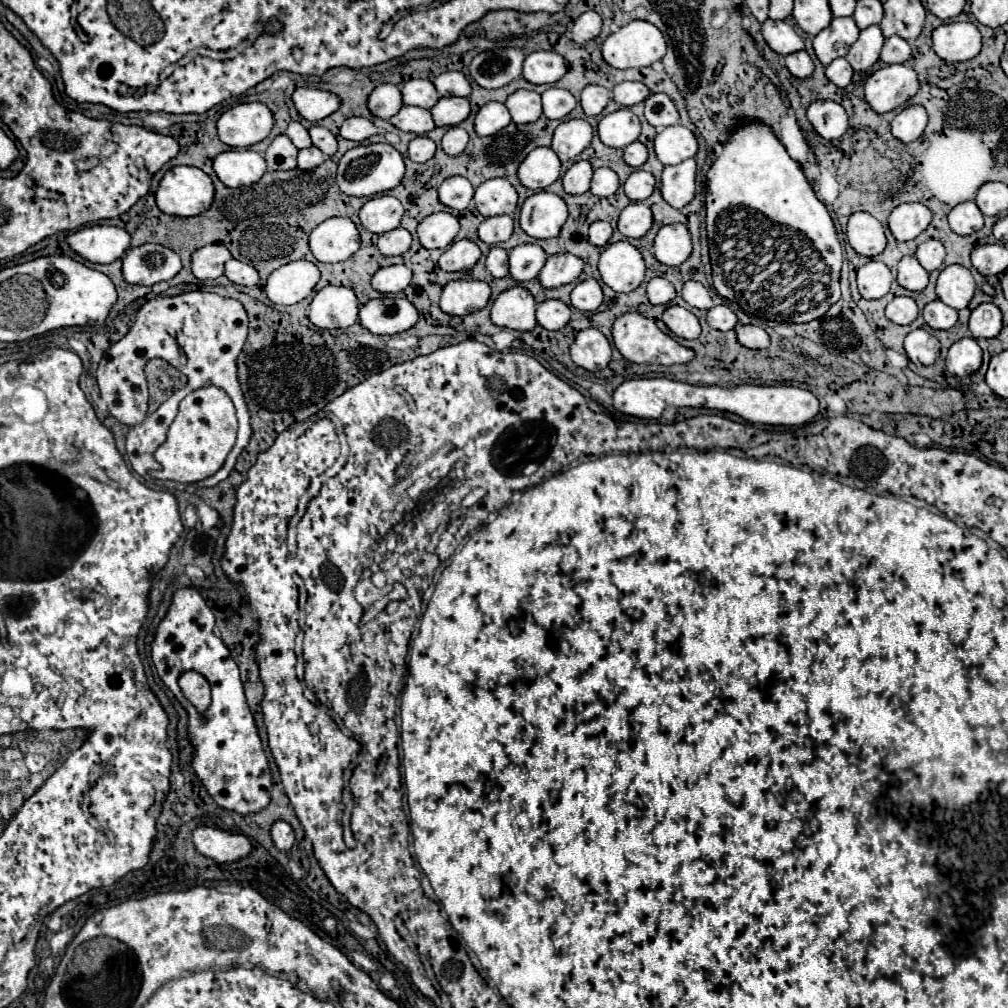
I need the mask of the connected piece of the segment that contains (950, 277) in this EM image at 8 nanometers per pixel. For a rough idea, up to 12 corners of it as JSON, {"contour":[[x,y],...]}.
{"contour":[[945,266],[937,278],[937,298],[967,308],[975,292],[971,272]]}

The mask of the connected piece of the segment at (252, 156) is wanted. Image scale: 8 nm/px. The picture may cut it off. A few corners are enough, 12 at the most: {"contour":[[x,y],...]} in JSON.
{"contour":[[243,148],[221,152],[213,170],[227,188],[255,184],[267,164]]}

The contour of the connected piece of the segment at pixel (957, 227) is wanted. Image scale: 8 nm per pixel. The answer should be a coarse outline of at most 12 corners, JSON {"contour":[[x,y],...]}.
{"contour":[[961,202],[949,212],[955,234],[983,228],[983,212],[975,202]]}

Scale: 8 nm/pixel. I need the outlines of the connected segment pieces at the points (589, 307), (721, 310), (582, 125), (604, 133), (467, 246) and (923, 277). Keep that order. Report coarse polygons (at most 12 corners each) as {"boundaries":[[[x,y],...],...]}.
{"boundaries":[[[595,278],[579,282],[571,304],[581,312],[595,312],[603,302]],[[727,306],[707,312],[711,328],[727,332],[735,328],[737,316]],[[587,120],[561,122],[553,134],[553,152],[573,160],[591,144]],[[619,108],[599,120],[599,138],[625,148],[641,134],[639,118]],[[471,240],[453,242],[439,258],[445,272],[475,266],[481,250]],[[913,256],[899,262],[897,282],[913,292],[921,292],[927,270]]]}

